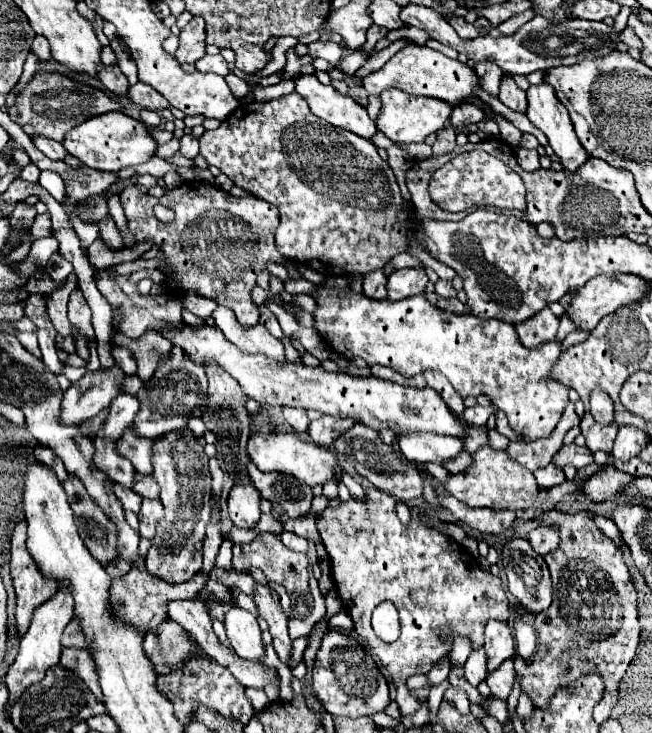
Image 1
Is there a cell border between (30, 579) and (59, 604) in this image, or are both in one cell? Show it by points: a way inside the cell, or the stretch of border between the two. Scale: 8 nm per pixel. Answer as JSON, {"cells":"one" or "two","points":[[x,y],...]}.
{"cells":"two","points":[[21,638],[27,633],[35,610],[41,604],[48,602],[49,598],[53,598],[60,587]]}

